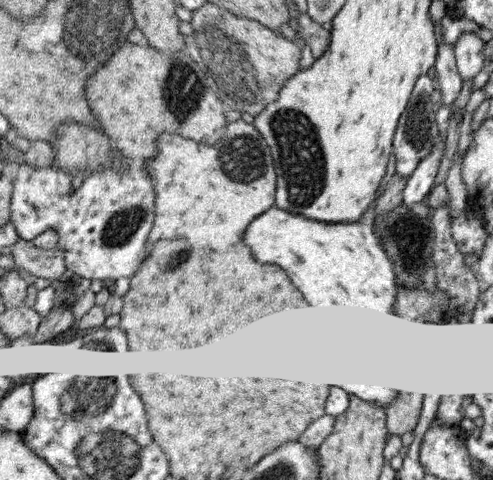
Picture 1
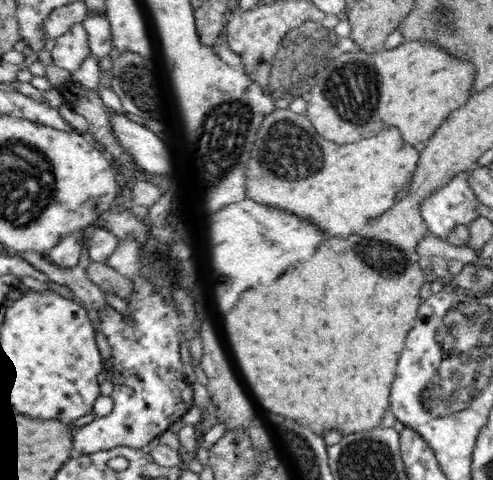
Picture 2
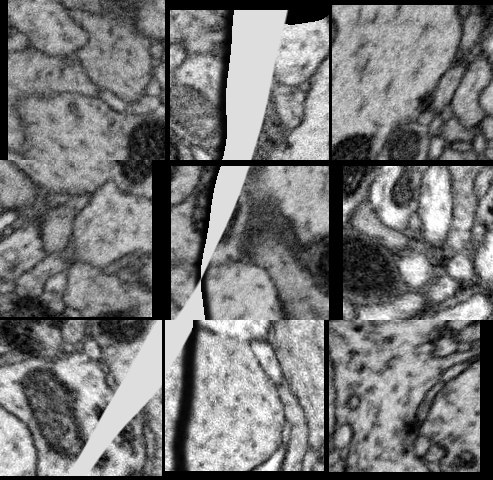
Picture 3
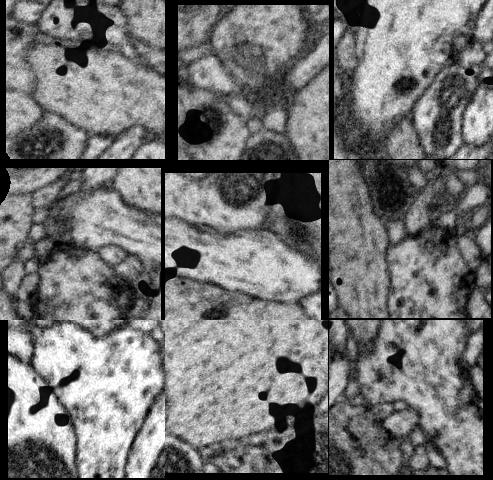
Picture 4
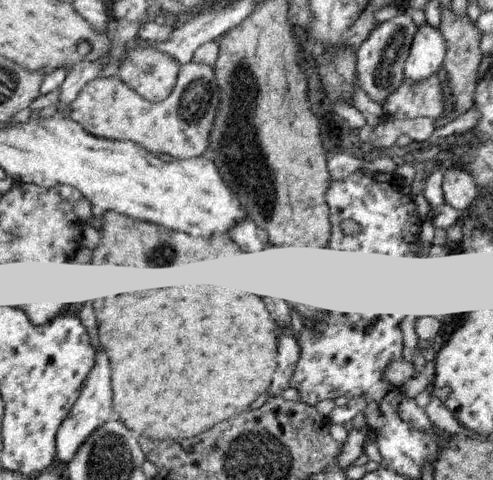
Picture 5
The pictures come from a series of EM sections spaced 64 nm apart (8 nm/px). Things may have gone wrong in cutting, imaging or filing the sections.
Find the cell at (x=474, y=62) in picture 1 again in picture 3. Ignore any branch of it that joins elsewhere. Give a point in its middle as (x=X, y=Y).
(x=465, y=106)

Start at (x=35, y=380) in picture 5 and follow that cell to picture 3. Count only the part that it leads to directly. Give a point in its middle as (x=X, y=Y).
(x=73, y=409)

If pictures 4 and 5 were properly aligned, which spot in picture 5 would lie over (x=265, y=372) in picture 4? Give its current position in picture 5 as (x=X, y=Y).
(x=204, y=364)

